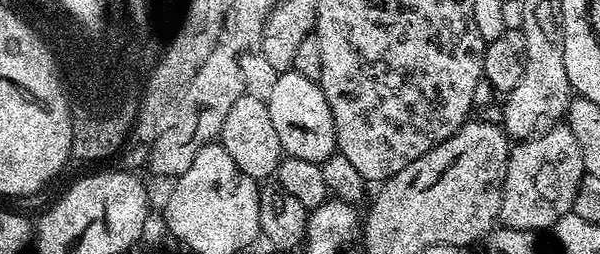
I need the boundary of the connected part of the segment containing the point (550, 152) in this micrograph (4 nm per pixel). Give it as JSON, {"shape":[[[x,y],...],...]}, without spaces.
{"shape":[[[566,123],[546,129],[528,141],[518,142],[507,158],[499,221],[508,229],[550,230],[563,215],[571,212],[583,176],[583,156],[577,147],[577,135],[573,135]]]}

